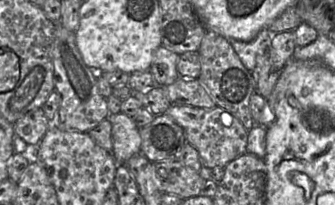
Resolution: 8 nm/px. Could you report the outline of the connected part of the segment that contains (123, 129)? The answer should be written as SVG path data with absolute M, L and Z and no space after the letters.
M109 114L112 124L112 155L118 164L125 164L132 156L141 152L140 129L134 119L124 114Z

